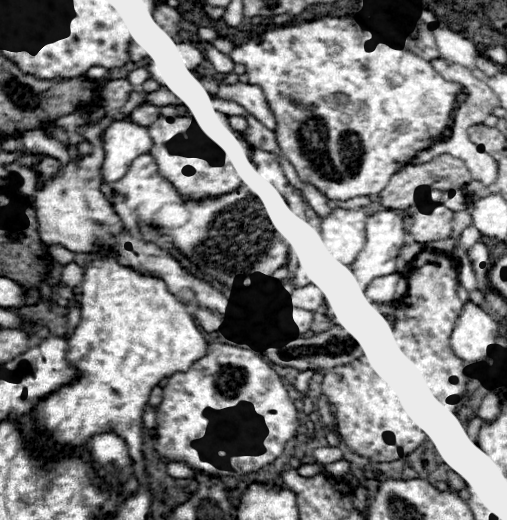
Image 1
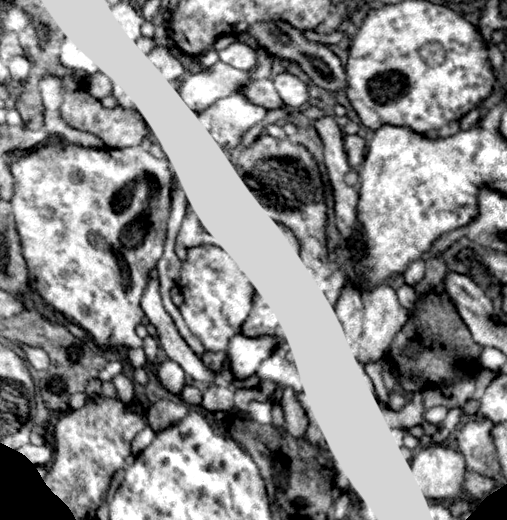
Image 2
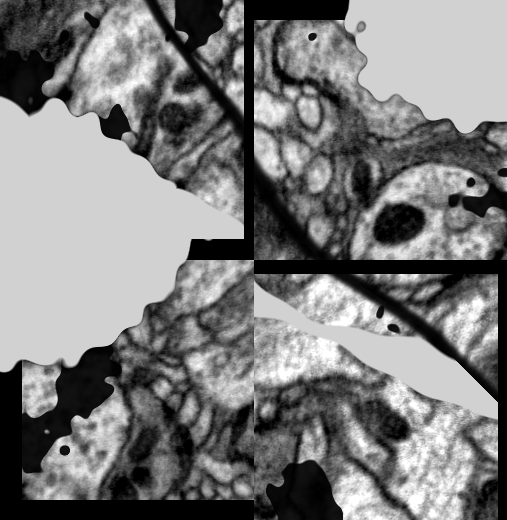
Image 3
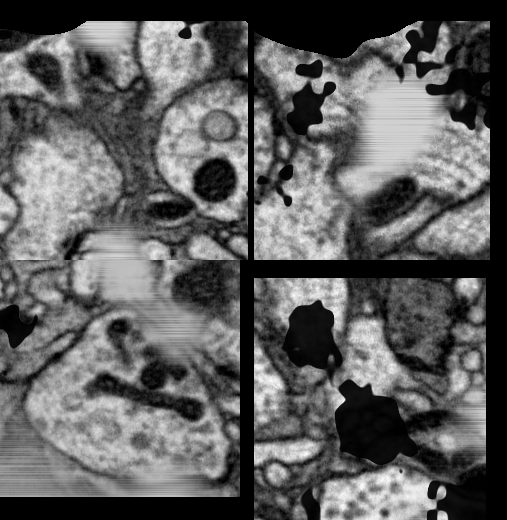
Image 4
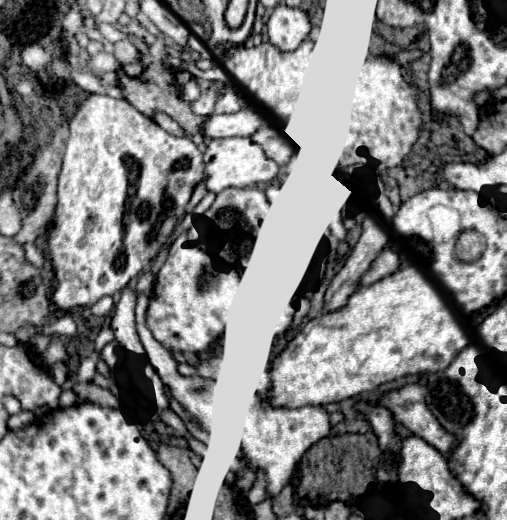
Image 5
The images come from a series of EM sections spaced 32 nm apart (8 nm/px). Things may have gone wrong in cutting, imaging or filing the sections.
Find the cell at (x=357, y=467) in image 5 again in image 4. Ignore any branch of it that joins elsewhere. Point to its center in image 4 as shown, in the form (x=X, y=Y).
(x=412, y=302)

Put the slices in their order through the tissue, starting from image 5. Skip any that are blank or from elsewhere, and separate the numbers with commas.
5, 4, 3, 2, 1

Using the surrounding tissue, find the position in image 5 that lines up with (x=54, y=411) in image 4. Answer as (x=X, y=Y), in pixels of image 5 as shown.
(x=100, y=130)

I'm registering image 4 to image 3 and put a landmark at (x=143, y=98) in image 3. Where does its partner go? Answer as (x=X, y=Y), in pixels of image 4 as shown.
(x=135, y=405)

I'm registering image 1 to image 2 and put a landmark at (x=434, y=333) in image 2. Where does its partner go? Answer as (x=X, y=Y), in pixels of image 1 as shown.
(x=12, y=248)

